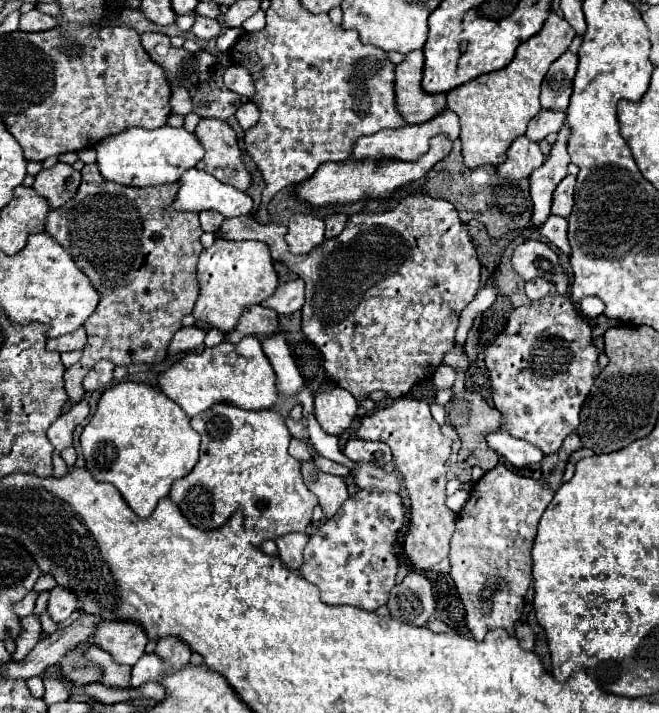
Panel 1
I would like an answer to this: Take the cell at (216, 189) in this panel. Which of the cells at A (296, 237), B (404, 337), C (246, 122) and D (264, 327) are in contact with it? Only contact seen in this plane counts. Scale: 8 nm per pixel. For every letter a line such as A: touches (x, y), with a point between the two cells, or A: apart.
A: apart
B: touches (237, 216)
C: apart
D: apart

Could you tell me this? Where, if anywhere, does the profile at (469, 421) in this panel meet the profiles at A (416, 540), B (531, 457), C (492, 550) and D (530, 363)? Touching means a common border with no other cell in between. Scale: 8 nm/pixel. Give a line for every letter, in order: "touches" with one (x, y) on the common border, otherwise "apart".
A: touches (432, 415)
B: touches (489, 445)
C: touches (492, 468)
D: touches (500, 416)

